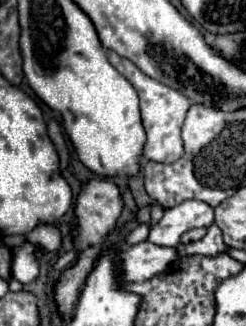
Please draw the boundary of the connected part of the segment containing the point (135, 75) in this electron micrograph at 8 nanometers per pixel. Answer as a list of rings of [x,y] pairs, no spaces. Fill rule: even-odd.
[[[107,51],[107,59],[109,63],[135,87],[139,101],[141,101],[141,121],[143,121],[143,129],[147,135],[145,147],[143,147],[143,157],[149,161],[159,161],[159,163],[173,163],[183,155],[183,143],[181,143],[181,127],[185,121],[185,115],[191,107],[189,99],[179,93],[173,87],[167,87],[155,79],[151,79],[149,75],[145,75],[143,71],[139,71],[139,67],[135,67],[129,59],[117,55],[115,51]]]

